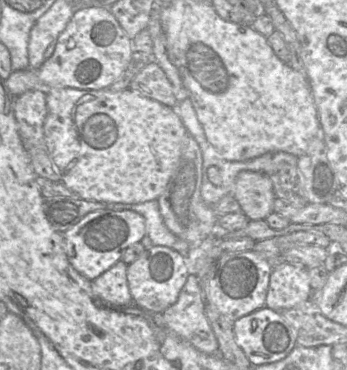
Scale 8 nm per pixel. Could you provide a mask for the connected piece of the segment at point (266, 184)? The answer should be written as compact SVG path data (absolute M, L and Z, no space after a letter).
M241 171L234 183L234 198L251 221L265 220L276 198L270 178L262 172Z

